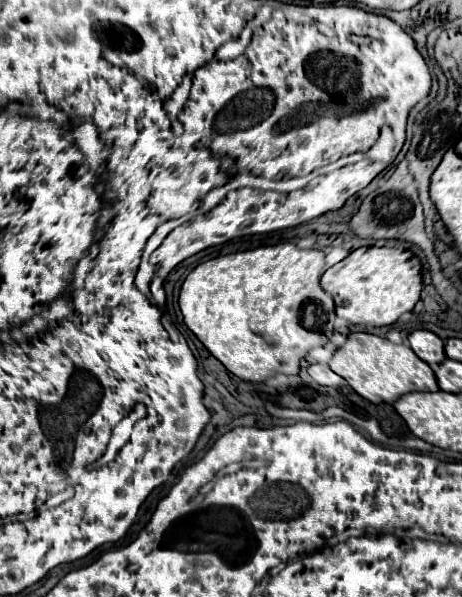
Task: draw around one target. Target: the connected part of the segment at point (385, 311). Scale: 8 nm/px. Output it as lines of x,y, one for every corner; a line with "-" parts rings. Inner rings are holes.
359,247
343,261
329,267
321,287
333,295
335,313
357,325
383,327
395,323
403,313
413,311
421,293
421,263
411,251
397,247

